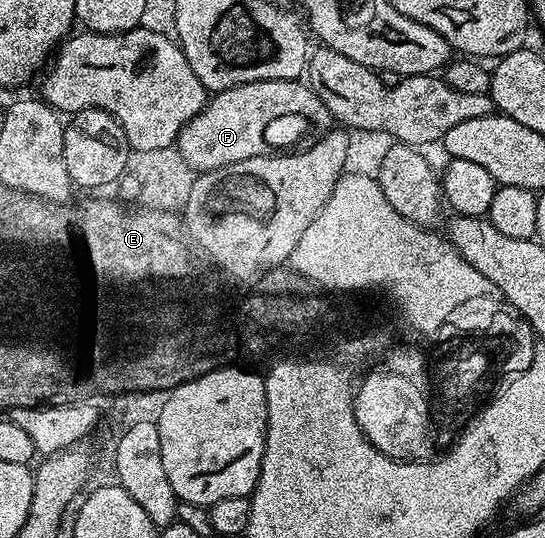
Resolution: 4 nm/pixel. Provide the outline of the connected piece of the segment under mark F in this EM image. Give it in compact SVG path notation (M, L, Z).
M263 80L216 91L179 132L175 149L194 172L218 170L239 160L263 158L270 152L296 147L312 126L317 132L325 132L333 125L323 100L304 81Z

